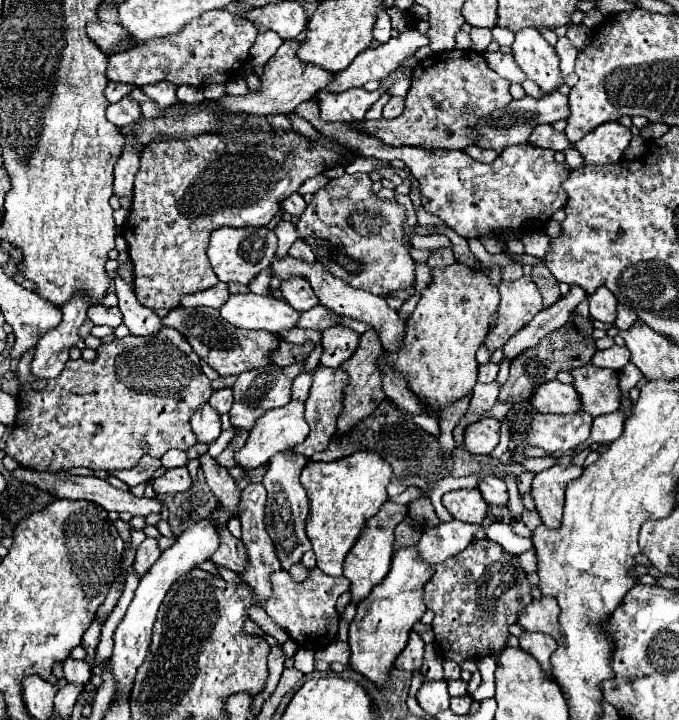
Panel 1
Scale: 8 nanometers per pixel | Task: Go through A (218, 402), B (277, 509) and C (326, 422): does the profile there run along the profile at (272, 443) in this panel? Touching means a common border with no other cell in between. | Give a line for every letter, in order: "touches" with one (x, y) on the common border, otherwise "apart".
A: apart
B: touches (277, 453)
C: touches (308, 425)

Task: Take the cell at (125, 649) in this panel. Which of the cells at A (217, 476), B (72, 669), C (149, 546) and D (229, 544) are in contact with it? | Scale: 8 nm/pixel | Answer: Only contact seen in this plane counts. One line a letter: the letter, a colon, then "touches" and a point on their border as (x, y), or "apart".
A: touches (226, 509)
B: apart
C: touches (152, 564)
D: touches (220, 541)

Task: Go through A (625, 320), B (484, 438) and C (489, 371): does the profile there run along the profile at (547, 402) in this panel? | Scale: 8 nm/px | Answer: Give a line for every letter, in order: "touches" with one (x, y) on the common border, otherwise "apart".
A: apart
B: apart
C: apart

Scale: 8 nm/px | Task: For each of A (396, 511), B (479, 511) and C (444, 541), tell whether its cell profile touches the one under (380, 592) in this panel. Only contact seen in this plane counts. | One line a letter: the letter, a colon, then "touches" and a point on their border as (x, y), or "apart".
A: touches (379, 581)
B: apart
C: touches (420, 557)

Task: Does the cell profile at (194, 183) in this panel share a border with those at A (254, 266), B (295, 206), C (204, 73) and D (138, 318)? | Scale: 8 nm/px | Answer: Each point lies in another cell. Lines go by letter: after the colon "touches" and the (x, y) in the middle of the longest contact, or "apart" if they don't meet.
A: touches (209, 242)
B: touches (286, 197)
C: apart
D: touches (138, 300)

